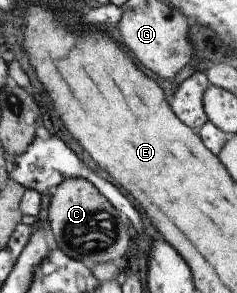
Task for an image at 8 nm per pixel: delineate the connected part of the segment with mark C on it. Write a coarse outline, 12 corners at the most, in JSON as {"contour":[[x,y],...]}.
{"contour":[[86,179],[52,190],[57,248],[85,264],[126,254],[120,212]]}

